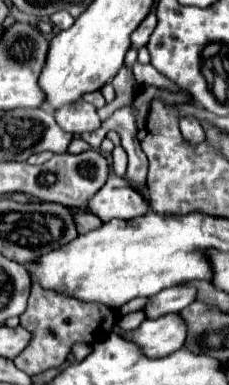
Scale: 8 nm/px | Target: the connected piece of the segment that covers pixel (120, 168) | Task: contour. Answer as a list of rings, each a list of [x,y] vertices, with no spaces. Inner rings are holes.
[[[114,147],[112,151],[112,169],[118,177],[126,175],[126,165],[128,165],[128,155],[122,147]]]

